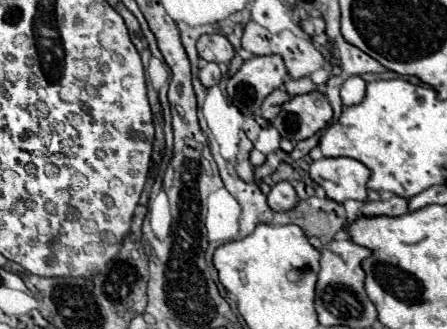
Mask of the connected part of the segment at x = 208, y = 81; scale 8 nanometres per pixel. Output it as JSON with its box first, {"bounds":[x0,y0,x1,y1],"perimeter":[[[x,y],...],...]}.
{"bounds":[200,63,222,87],"perimeter":[[[206,63],[202,69],[200,69],[200,81],[204,87],[214,87],[220,83],[220,77],[222,77],[222,71],[216,63]]]}

